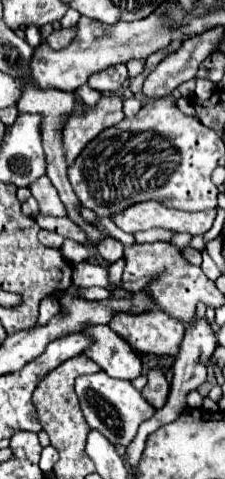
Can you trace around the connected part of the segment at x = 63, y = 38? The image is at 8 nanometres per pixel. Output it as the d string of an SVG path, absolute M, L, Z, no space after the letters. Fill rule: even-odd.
M71 27L71 29L59 29L59 31L53 31L45 41L47 41L47 45L51 49L63 49L63 47L67 47L71 43L71 39L73 39L75 33L77 33L75 27Z

